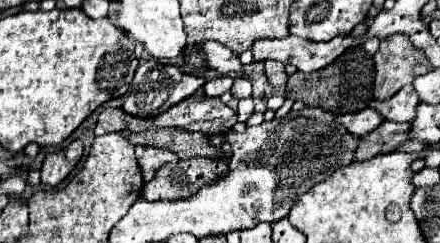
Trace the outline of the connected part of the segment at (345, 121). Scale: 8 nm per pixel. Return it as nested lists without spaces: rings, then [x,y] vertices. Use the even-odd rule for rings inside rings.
[[[370,107],[358,111],[358,113],[346,113],[346,115],[336,115],[334,117],[336,123],[340,123],[342,127],[346,127],[348,133],[360,137],[360,135],[366,135],[370,131],[374,131],[384,119]]]

